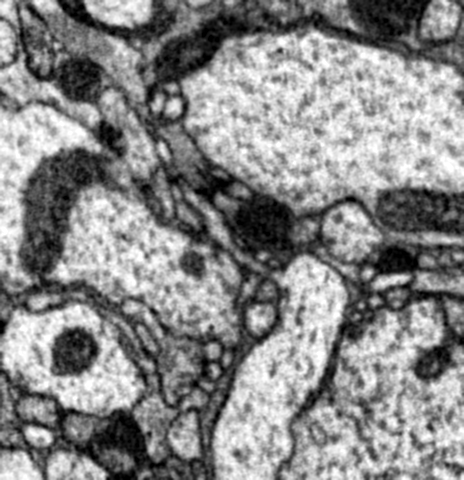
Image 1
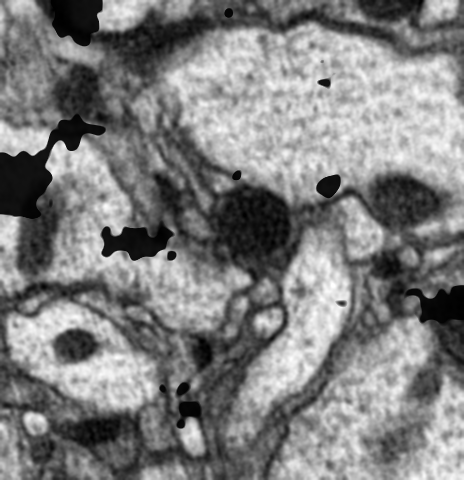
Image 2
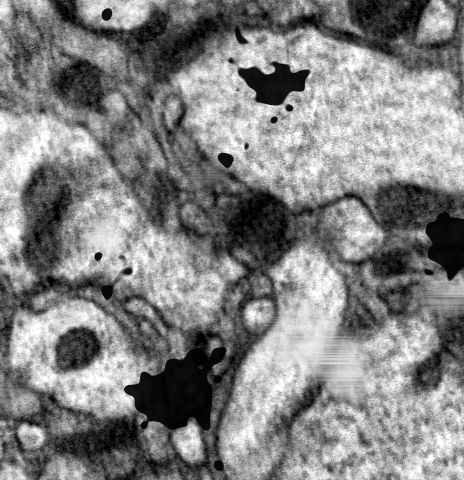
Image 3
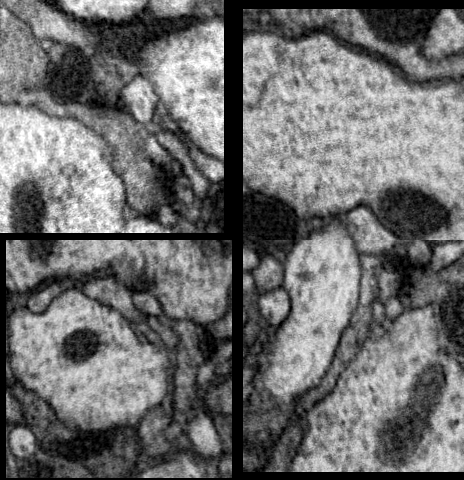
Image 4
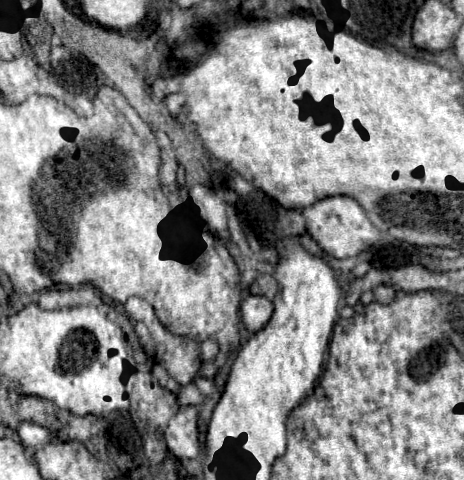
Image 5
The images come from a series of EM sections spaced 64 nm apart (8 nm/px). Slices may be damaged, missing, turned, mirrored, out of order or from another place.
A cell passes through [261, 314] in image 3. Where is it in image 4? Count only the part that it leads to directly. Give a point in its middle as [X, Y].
[275, 307]

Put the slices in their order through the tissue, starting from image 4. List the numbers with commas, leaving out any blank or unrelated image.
4, 2, 3, 1, 5

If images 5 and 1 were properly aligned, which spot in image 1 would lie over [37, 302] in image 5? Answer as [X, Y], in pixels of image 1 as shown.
[28, 303]

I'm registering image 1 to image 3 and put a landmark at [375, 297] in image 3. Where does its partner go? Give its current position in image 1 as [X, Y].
[376, 295]

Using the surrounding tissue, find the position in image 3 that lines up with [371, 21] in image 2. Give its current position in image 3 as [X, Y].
[368, 35]

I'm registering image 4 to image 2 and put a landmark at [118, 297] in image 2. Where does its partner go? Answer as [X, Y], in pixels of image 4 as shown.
[126, 286]

